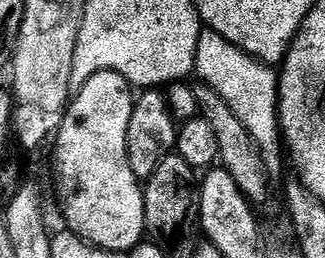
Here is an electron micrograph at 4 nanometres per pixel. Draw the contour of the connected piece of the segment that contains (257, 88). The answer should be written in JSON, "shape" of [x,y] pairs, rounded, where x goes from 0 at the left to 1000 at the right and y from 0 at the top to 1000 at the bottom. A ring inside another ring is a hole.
{"shape":[[[631,112],[603,186],[597,279],[702,399],[723,453],[760,496],[791,566],[812,674],[840,702],[858,690],[871,671],[874,620],[862,527],[862,333],[849,271],[785,233],[668,124]]]}

